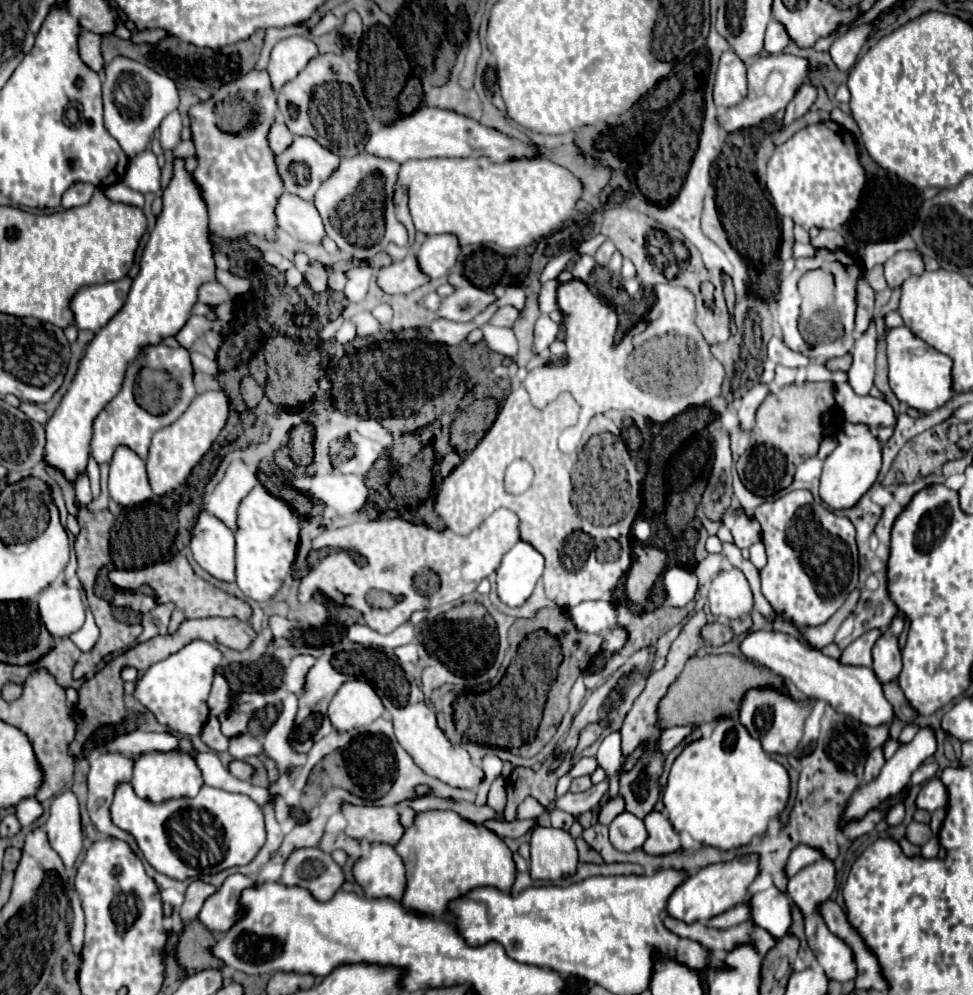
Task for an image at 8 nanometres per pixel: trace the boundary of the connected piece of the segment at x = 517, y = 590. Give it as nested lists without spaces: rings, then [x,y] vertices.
[[[518,542],[504,558],[496,572],[498,596],[506,606],[522,606],[544,570],[544,556],[530,544]]]

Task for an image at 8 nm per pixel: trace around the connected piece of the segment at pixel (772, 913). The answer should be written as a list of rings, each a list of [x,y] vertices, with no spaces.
[[[770,886],[764,892],[754,892],[748,896],[748,906],[752,914],[752,922],[764,928],[772,938],[782,938],[790,924],[790,900],[776,886]]]

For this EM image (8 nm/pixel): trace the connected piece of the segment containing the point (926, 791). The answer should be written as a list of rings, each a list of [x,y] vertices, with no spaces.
[[[932,778],[930,782],[926,782],[916,798],[916,806],[928,812],[944,808],[946,804],[948,804],[948,790],[944,788],[940,778]]]

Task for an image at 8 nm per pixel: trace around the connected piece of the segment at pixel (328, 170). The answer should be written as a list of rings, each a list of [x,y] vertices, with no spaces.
[[[296,136],[294,144],[284,154],[276,156],[276,162],[284,188],[308,202],[314,200],[320,184],[340,166],[336,154],[306,136]]]

